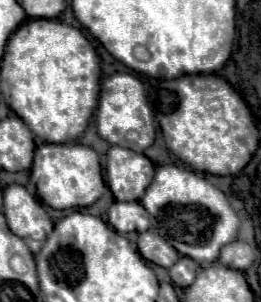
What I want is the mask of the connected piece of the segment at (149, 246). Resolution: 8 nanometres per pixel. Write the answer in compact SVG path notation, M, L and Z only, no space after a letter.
M152 231L140 233L138 251L146 261L152 261L166 269L172 267L180 259L180 253L172 245L168 245L158 233L152 233Z

